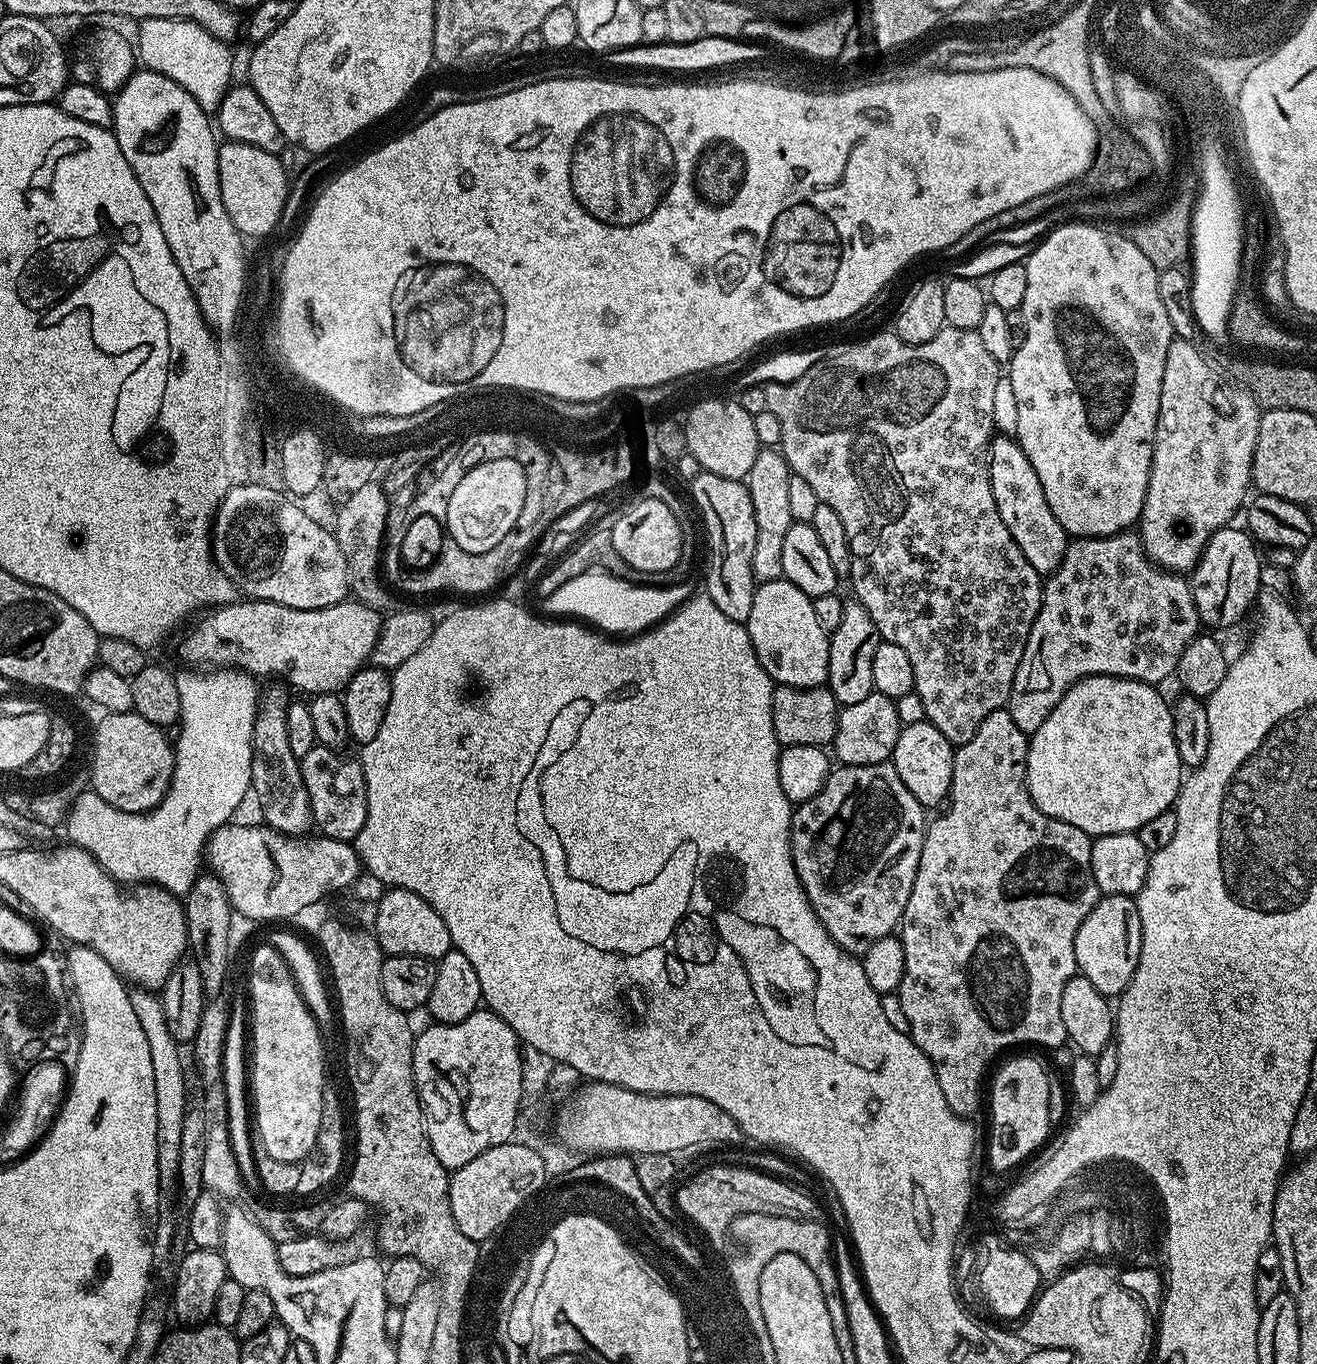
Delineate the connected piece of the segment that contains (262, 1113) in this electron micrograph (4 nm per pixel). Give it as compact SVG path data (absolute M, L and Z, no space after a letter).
M267 942L261 943L261 948L252 952L252 965L248 968L248 992L252 995L252 1012L250 1008L250 1100L254 1105L254 1132L266 1146L270 1158L278 1158L278 1162L300 1162L304 1156L309 1154L314 1140L318 1138L319 1123L322 1119L323 1092L326 1087L323 1044L319 1038L319 1027L314 1017L311 1016L306 1002L300 996L300 990L296 985L295 978L287 963L283 960L282 954L271 947Z

